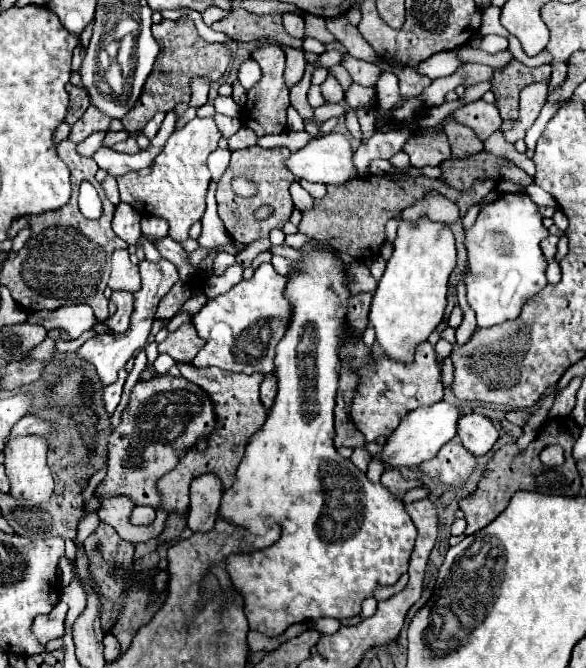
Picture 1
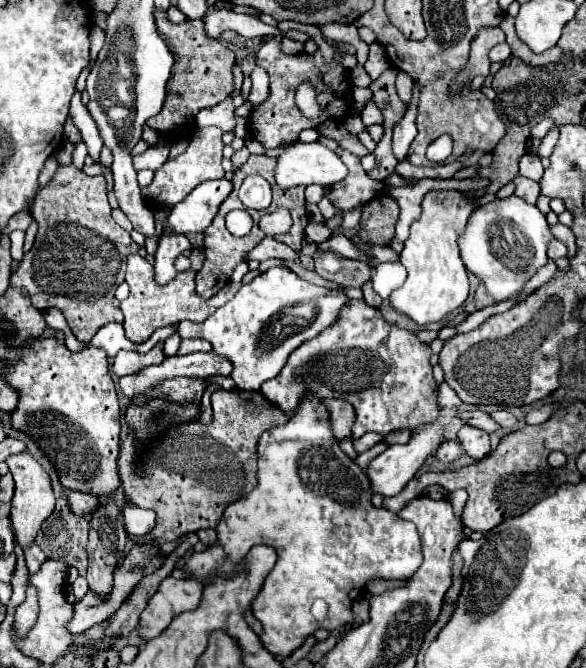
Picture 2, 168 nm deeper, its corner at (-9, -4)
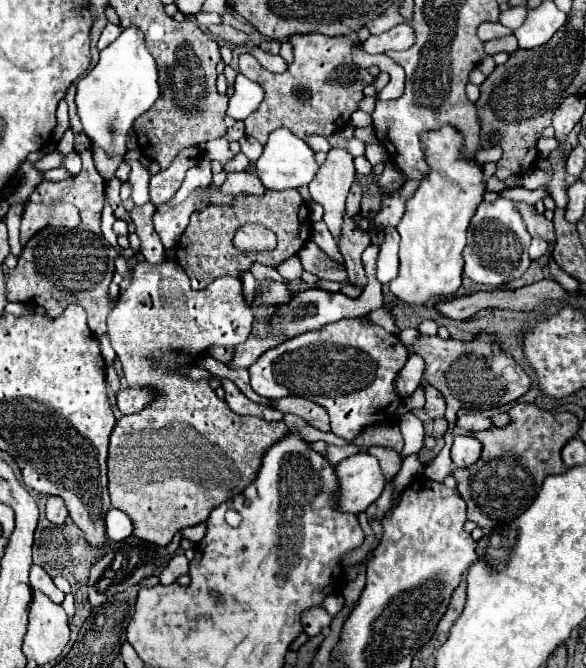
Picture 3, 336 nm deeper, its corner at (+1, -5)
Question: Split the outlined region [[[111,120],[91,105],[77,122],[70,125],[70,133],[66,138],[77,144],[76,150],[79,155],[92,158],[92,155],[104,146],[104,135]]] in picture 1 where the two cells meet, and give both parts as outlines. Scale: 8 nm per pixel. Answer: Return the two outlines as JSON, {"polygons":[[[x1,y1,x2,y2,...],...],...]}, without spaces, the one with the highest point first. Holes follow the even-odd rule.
{"polygons":[[[91,105,77,122,70,125,70,133,66,138,75,144,81,143,91,133,106,132,111,120,110,117,104,116,103,113,98,112,98,109]],[[106,132,91,133,89,137,83,139,81,143,77,144,77,153,79,153,79,155,82,155,83,157,92,158,92,155,94,155,95,152,98,151,98,149,102,149,102,147,104,146,104,135,106,135]]]}

